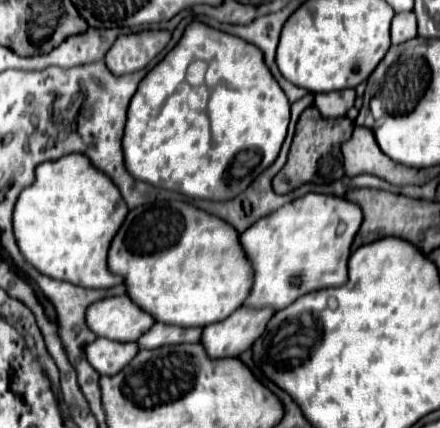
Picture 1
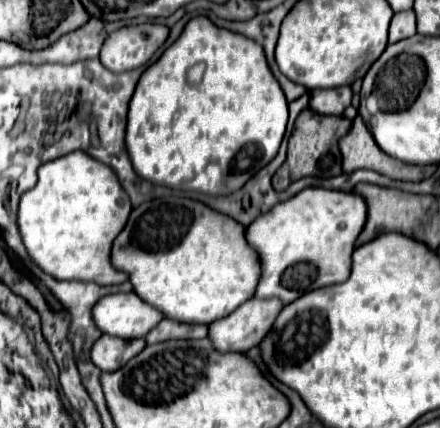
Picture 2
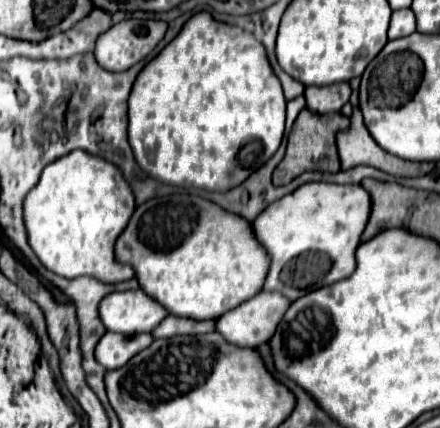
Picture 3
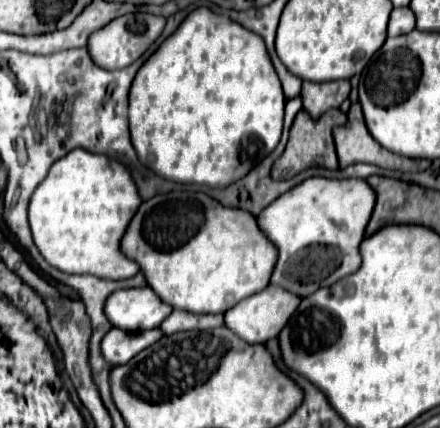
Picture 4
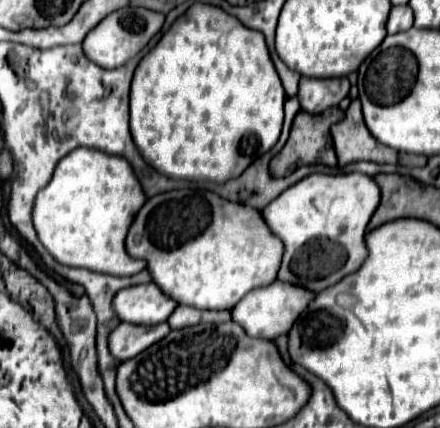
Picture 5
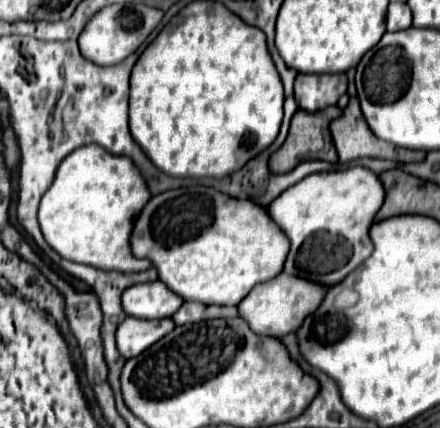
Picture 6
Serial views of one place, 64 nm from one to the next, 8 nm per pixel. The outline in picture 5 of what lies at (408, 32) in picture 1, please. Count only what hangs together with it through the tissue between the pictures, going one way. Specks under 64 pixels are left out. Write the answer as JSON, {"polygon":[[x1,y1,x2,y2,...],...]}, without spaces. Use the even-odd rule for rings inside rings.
{"polygon":[[392,6,388,16,388,34,398,34,410,30,414,24,414,14,410,6]]}

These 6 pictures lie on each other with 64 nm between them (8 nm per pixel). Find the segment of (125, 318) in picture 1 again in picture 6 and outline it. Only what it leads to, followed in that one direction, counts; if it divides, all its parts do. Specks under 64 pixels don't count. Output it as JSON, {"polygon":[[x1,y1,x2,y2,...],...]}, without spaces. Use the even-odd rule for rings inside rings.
{"polygon":[[160,280,136,284,122,292,122,310,140,320,162,320,170,318,182,304,180,296,168,292]]}

